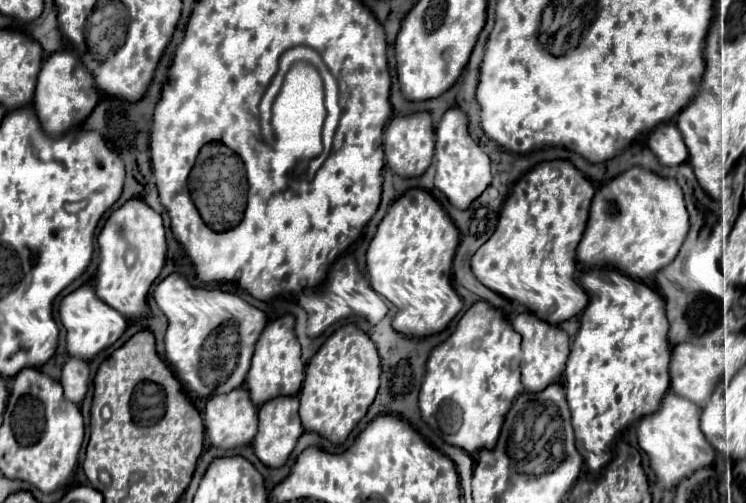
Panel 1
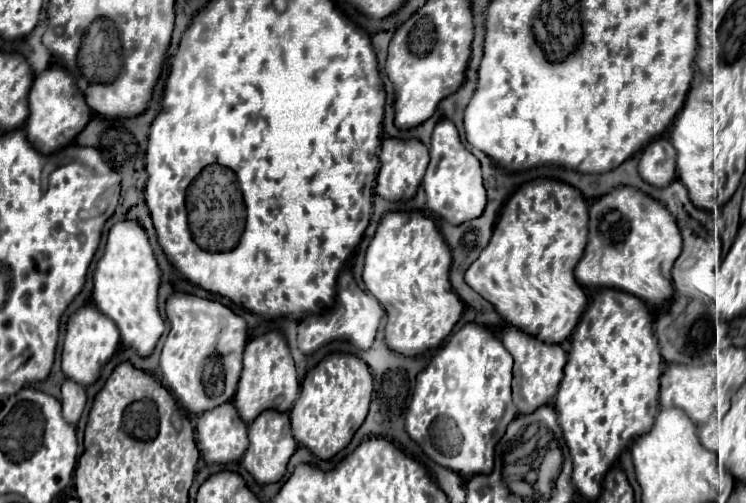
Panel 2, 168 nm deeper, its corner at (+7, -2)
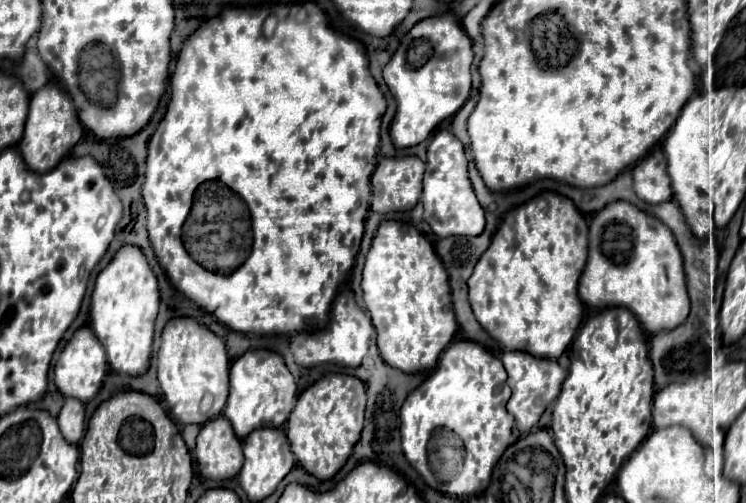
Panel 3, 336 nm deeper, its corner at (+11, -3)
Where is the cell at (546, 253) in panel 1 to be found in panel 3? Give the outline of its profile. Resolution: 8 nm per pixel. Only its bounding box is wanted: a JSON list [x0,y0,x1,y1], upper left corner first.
[469,191,587,359]

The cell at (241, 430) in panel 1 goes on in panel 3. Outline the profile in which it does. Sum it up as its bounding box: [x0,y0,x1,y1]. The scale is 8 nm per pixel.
[195,415,245,481]

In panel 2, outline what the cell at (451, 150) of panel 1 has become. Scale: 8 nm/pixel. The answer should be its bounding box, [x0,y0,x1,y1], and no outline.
[423,120,487,224]

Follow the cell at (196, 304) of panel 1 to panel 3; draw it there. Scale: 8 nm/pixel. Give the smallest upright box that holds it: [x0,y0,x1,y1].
[157,319,229,425]

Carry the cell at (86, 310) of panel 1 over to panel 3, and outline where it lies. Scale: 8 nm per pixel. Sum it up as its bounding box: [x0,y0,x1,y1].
[55,327,107,403]

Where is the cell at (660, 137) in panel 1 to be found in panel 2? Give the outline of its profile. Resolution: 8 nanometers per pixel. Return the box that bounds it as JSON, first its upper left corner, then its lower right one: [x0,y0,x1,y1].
[639,138,675,186]

